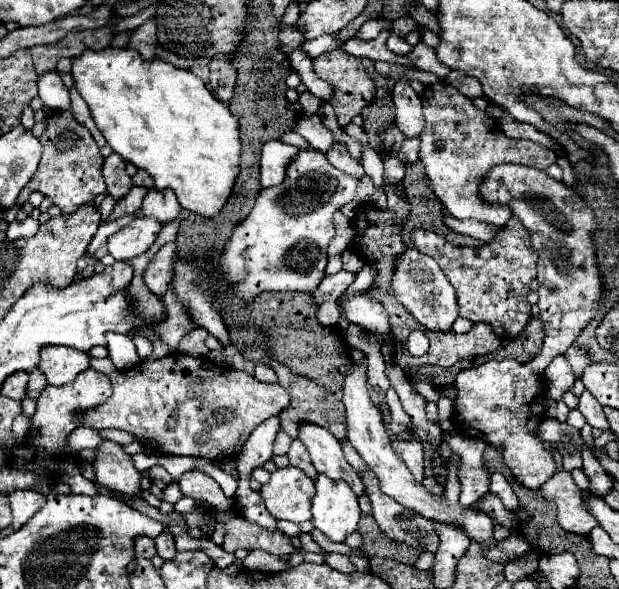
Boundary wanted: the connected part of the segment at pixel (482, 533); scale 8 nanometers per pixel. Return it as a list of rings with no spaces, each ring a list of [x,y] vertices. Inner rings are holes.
[[[356,364],[356,370],[346,374],[342,402],[346,406],[346,434],[348,434],[348,440],[356,448],[356,452],[366,460],[368,468],[376,474],[384,494],[392,496],[396,502],[404,504],[410,510],[416,510],[418,514],[422,514],[422,516],[426,516],[430,520],[448,522],[448,524],[460,524],[468,532],[468,536],[472,540],[476,540],[476,542],[486,546],[486,556],[490,560],[494,560],[494,562],[506,564],[512,556],[526,554],[530,550],[530,546],[526,544],[526,540],[518,532],[512,532],[510,538],[506,538],[500,544],[488,548],[488,544],[492,544],[492,520],[486,514],[482,514],[482,512],[474,512],[470,508],[462,508],[460,506],[460,478],[458,478],[458,470],[460,470],[461,461],[457,455],[452,453],[451,460],[447,463],[447,476],[450,476],[450,478],[448,478],[448,492],[446,492],[446,496],[442,496],[442,498],[432,496],[422,484],[414,482],[414,478],[408,472],[408,468],[404,468],[402,460],[392,450],[392,440],[388,438],[388,434],[384,430],[380,410],[370,402],[368,388],[366,388],[366,366],[364,364]]]

